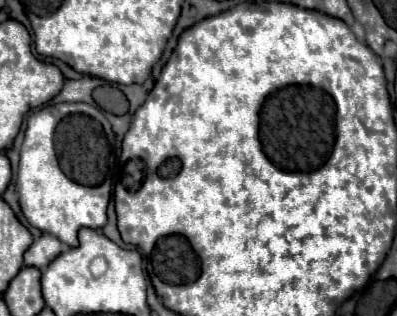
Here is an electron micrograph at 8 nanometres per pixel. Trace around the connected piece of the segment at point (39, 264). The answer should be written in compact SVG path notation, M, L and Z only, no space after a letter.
M43 234L41 238L37 238L31 248L25 252L25 266L33 266L33 268L47 268L47 264L51 264L51 260L55 260L55 256L59 256L63 252L63 244L51 236L51 234Z

